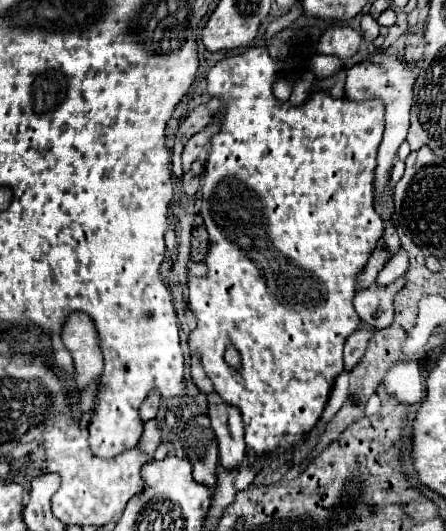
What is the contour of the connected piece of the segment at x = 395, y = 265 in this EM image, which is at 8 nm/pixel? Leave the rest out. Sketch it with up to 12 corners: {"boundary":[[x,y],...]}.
{"boundary":[[401,250],[383,266],[377,284],[391,284],[407,270],[407,254]]}

